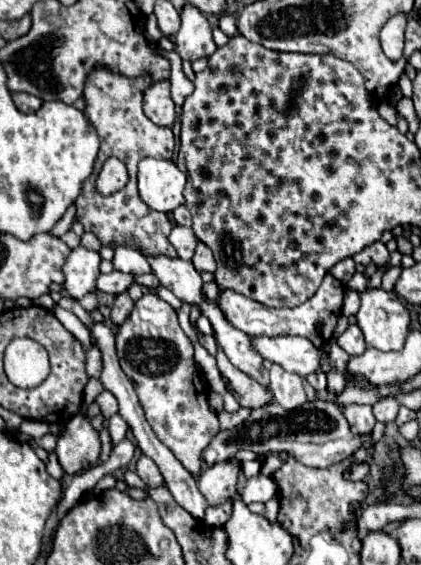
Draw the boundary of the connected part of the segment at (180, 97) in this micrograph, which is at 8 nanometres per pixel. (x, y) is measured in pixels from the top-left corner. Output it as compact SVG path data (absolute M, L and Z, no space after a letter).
M160 49L158 52L170 60L171 75L169 80L171 83L171 98L176 106L182 106L184 98L190 96L194 91L194 84L184 76L181 68L182 59L177 52L166 52L164 49Z

